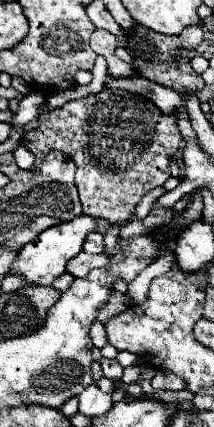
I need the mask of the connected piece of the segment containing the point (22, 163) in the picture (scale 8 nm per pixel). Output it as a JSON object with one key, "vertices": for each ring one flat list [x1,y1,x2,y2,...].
{"vertices":[[20,146,20,148,16,150,16,164,18,164,20,168,28,170,28,168,32,168,32,162,34,162,34,154,32,154,26,146]]}

